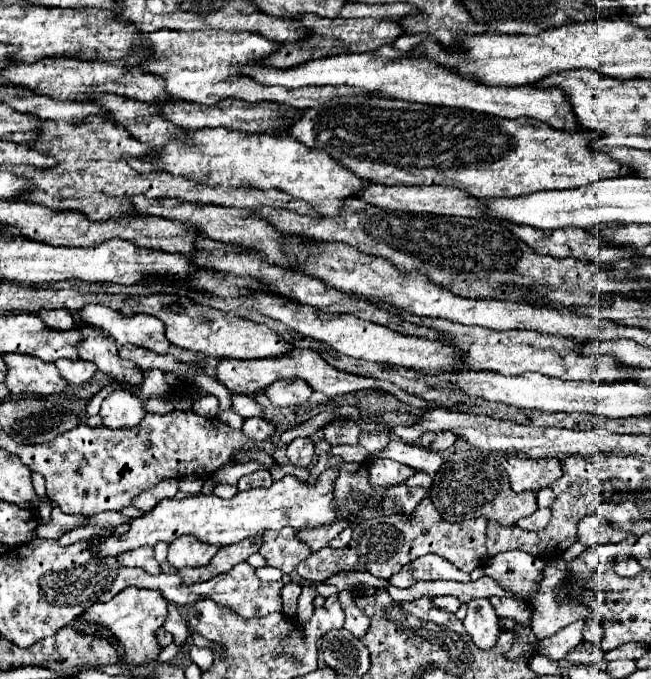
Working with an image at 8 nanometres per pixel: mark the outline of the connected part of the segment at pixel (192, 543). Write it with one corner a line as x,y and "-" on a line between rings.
183,535
183,537
177,537
169,545
167,559
177,569
181,569
181,567
201,567
201,565
209,565
209,561
217,553
217,549
219,549
217,545
209,545
205,541
199,541
193,535

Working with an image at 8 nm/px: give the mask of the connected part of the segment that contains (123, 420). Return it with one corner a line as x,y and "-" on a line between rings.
127,389
109,393
103,399
101,411
99,411
103,425
111,427
111,429
135,427
135,425
139,425
143,415
145,415
143,401
137,399
135,395
131,395
131,391
127,391

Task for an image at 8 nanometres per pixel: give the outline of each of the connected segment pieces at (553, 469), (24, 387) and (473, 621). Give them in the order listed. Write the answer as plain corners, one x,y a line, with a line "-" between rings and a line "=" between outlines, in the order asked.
503,457
501,465
505,467
511,489
515,493
521,491
539,491
543,487
549,487
553,481
557,481
561,473
559,459
543,457
543,459
529,459
529,457
=
3,355
9,373
5,385
11,393
31,393
31,395
49,395
61,393
67,387
67,381
59,375
55,363
39,361
37,357
23,357
23,355
=
489,599
469,601
467,603
467,617
465,617
465,629
473,637
473,643
487,651
493,649
499,639
499,617
489,603

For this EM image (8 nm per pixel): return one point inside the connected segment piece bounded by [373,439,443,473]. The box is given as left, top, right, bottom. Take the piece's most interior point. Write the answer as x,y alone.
415,456

